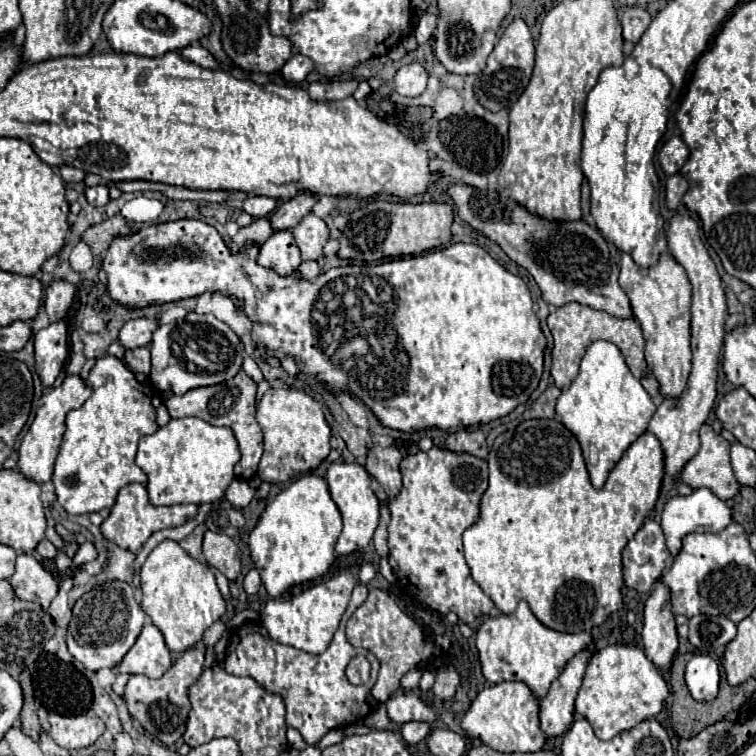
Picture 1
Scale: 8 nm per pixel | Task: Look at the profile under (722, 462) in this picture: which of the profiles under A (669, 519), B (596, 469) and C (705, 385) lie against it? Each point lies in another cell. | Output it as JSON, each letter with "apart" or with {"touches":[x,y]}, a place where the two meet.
{"A":{"touches":[712,492]},"B":"apart","C":{"touches":[696,453]}}

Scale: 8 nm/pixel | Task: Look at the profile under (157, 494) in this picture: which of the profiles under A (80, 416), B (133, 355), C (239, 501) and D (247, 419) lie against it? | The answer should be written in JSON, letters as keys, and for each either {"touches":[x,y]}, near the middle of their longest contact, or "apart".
{"A":{"touches":[136,453]},"B":"apart","C":{"touches":[228,487]},"D":{"touches":[218,425]}}

